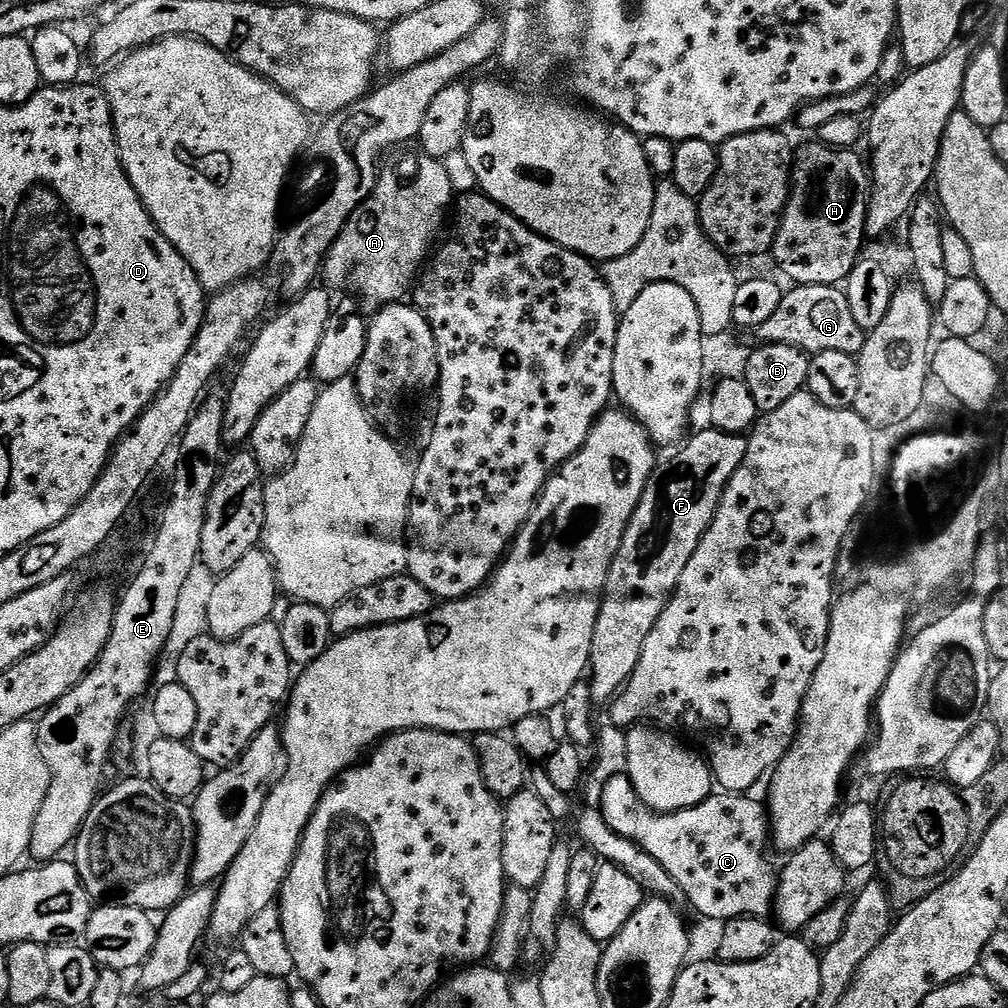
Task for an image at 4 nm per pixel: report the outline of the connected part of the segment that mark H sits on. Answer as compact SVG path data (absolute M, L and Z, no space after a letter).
M819 142L795 153L792 190L770 249L770 256L792 279L793 285L843 285L861 259L860 247L866 244L864 227L870 199L870 172L858 153Z

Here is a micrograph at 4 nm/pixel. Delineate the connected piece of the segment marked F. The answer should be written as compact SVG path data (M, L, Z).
M705 428L705 432L676 450L681 452L674 453L665 464L657 463L626 526L622 546L618 546L594 626L590 683L597 705L607 705L634 674L650 630L654 630L668 599L676 591L686 562L698 550L698 542L702 542L718 510L724 487L748 452L747 435Z

